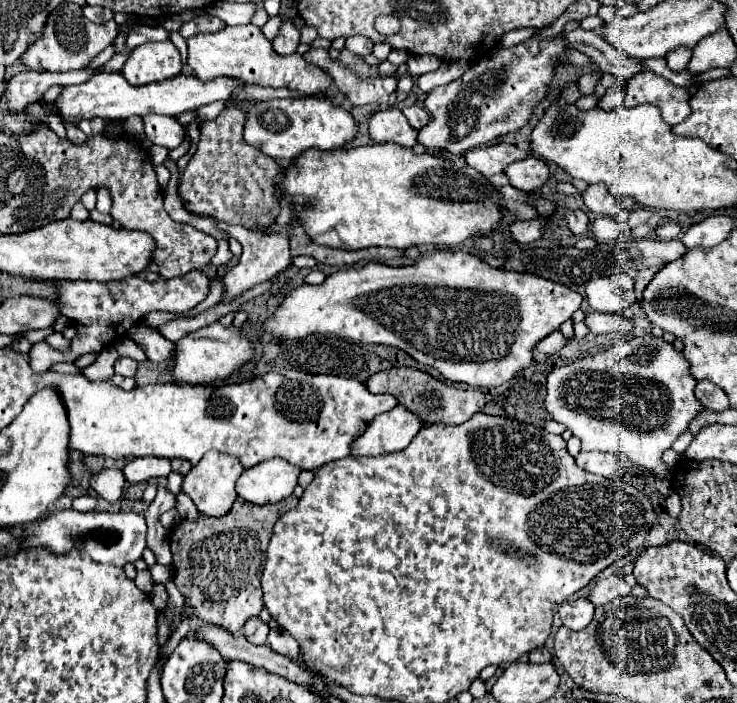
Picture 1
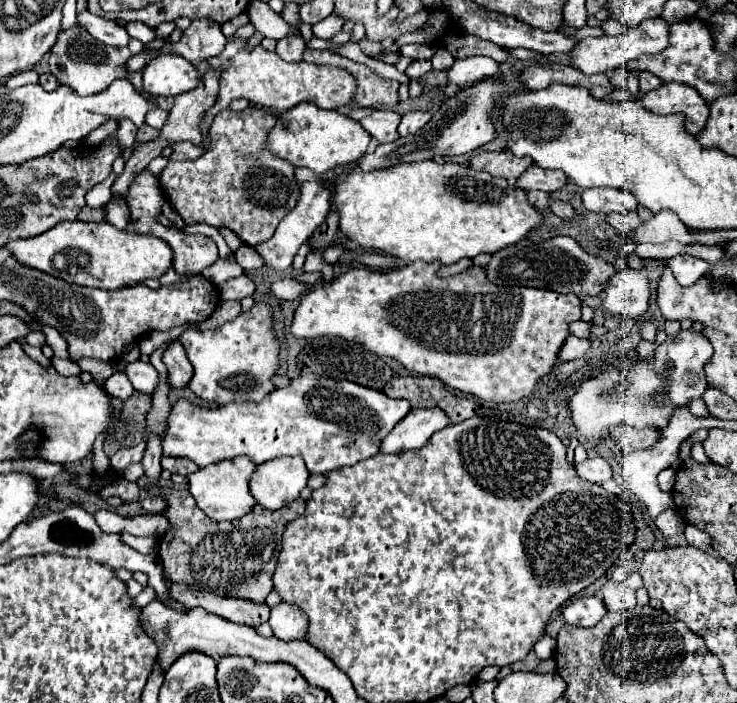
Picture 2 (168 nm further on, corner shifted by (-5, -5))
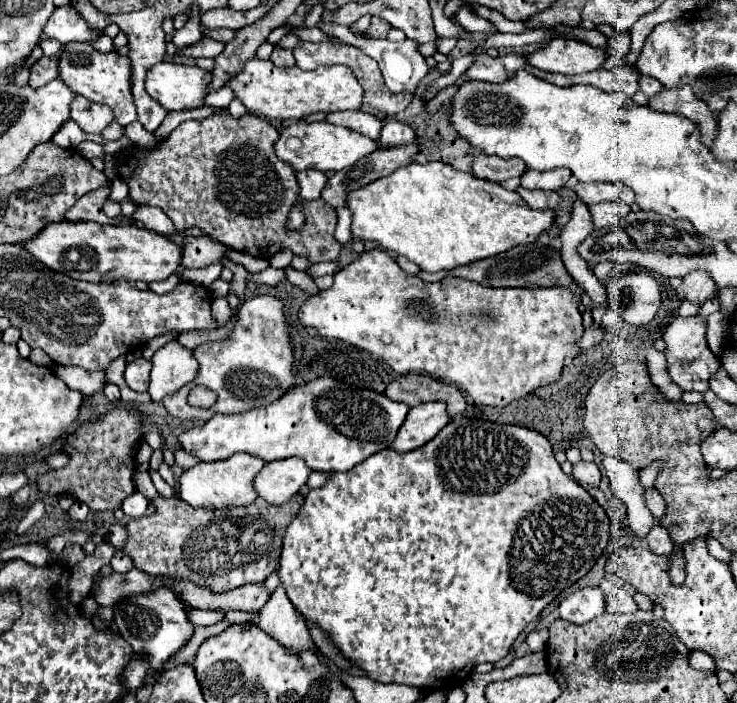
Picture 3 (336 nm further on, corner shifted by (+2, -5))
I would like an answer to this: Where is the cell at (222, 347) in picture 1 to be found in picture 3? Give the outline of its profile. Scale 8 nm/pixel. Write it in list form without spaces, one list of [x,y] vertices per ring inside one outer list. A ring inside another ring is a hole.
[[[255,296],[251,300],[245,300],[239,310],[239,322],[233,334],[221,342],[201,344],[193,352],[201,364],[197,378],[191,384],[177,390],[175,394],[165,396],[161,400],[165,410],[175,418],[181,418],[181,420],[195,418],[201,422],[207,422],[217,412],[235,414],[235,412],[267,406],[279,400],[291,388],[295,388],[293,342],[289,336],[287,318],[283,314],[283,302],[277,296]],[[195,386],[207,386],[219,392],[217,404],[207,410],[191,408],[187,404],[187,394]]]

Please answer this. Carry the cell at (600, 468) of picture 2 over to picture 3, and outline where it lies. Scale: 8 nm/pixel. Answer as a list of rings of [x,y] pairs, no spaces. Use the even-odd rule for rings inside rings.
[[[579,460],[577,464],[573,464],[573,478],[579,484],[591,484],[591,486],[599,486],[601,480],[601,470],[595,462],[583,462]]]

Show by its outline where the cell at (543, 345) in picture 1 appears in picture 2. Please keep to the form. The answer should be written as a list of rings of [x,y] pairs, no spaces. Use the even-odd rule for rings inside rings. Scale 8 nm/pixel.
[[[568,336],[566,342],[562,344],[560,352],[558,352],[558,360],[566,362],[566,360],[582,358],[588,348],[590,348],[590,340],[580,340],[580,338],[576,338],[576,336]]]

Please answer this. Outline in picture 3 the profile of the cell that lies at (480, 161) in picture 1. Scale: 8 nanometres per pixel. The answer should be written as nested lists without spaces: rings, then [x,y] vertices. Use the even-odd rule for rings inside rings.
[[[477,154],[473,160],[473,176],[491,180],[491,182],[503,182],[513,176],[521,176],[527,170],[523,160],[517,158],[499,158],[499,156],[485,156]]]

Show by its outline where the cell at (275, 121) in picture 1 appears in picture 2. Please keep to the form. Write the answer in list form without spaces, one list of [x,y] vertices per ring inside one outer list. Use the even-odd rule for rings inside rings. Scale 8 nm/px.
[[[298,104],[276,118],[276,126],[268,132],[266,148],[292,166],[306,166],[318,174],[324,174],[336,166],[360,160],[370,144],[370,134],[360,122],[338,110],[320,110],[316,104]]]

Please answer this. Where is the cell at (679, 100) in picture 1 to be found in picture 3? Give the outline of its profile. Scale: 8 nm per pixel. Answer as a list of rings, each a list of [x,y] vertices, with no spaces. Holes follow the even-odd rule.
[[[665,88],[661,94],[651,98],[649,108],[689,118],[701,128],[701,142],[705,146],[713,146],[713,140],[717,136],[717,118],[707,108],[705,102],[693,96],[691,88],[671,88],[671,90]]]

